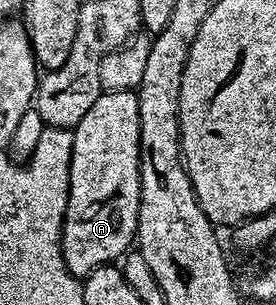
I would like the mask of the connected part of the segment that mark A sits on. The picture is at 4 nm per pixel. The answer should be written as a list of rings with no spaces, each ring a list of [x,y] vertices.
[[[104,90],[93,101],[89,113],[73,129],[73,153],[69,165],[69,193],[63,214],[61,249],[69,273],[76,277],[92,275],[99,267],[122,260],[127,247],[136,242],[135,230],[139,224],[139,138],[141,119],[139,97],[135,91]]]

